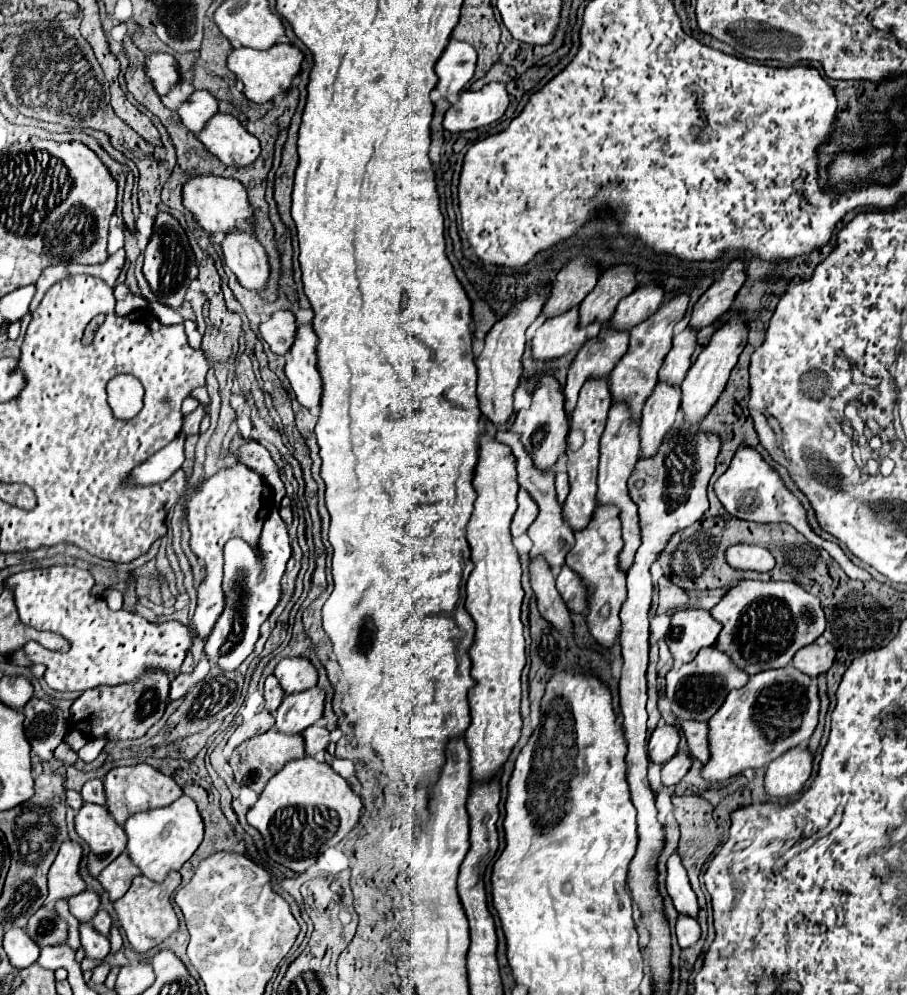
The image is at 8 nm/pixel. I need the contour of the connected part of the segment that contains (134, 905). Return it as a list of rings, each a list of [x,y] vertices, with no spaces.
[[[177,871],[169,873],[165,877],[165,881],[161,881],[161,883],[153,883],[147,877],[135,877],[129,891],[121,899],[117,899],[113,903],[119,929],[121,929],[121,933],[125,937],[125,941],[129,943],[129,947],[135,953],[139,953],[139,955],[147,953],[149,949],[157,947],[171,933],[177,931],[179,919],[177,919],[173,907],[171,907],[171,893],[179,887],[179,883],[181,883],[181,875]]]

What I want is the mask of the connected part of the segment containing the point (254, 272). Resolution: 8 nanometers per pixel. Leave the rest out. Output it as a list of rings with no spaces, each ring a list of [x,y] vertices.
[[[233,231],[233,235],[225,235],[221,251],[227,267],[237,275],[243,287],[253,291],[261,291],[265,287],[269,277],[267,255],[253,235],[245,235],[245,231]]]

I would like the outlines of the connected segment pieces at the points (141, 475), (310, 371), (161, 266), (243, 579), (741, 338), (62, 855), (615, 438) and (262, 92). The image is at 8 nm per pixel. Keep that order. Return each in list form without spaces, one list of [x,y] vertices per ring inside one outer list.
[[[179,434],[177,439],[173,439],[169,445],[165,445],[153,457],[149,457],[141,465],[137,465],[127,475],[125,483],[127,485],[137,485],[137,487],[147,487],[147,485],[157,485],[157,483],[163,483],[165,479],[169,479],[185,460],[185,439],[185,434]]]
[[[311,323],[297,325],[297,335],[293,347],[285,355],[285,375],[291,383],[291,389],[297,401],[303,407],[317,407],[321,399],[321,375],[317,371],[317,357],[315,357],[317,335]]]
[[[157,213],[155,223],[153,223],[153,235],[151,235],[143,255],[145,255],[143,273],[145,273],[145,279],[151,285],[153,293],[157,295],[157,301],[177,309],[183,303],[185,291],[189,289],[191,281],[197,277],[197,263],[195,263],[193,251],[189,247],[185,229],[179,225],[179,221],[171,213]]]
[[[273,511],[265,521],[259,539],[259,549],[263,551],[263,559],[259,559],[255,551],[243,539],[237,537],[229,539],[223,547],[225,557],[223,589],[227,595],[227,607],[219,617],[219,621],[215,623],[213,633],[205,641],[205,655],[209,663],[217,665],[221,671],[235,671],[247,659],[247,655],[253,653],[253,645],[259,639],[259,629],[281,597],[279,581],[291,557],[291,545],[287,525],[283,523],[279,511]]]
[[[733,317],[727,325],[723,325],[713,335],[709,345],[701,351],[697,361],[691,365],[685,381],[681,383],[681,415],[683,415],[683,423],[687,423],[691,427],[697,427],[707,417],[711,407],[717,403],[717,399],[725,391],[729,375],[731,375],[733,367],[737,365],[737,357],[743,351],[745,343],[747,343],[747,325],[745,325],[743,317]]]
[[[65,841],[47,873],[49,895],[43,907],[49,907],[49,903],[69,899],[85,891],[85,881],[79,875],[79,861],[81,861],[81,845],[75,841]]]
[[[619,403],[611,407],[609,419],[605,433],[601,437],[601,459],[599,459],[599,491],[597,491],[597,501],[601,505],[613,505],[619,509],[619,519],[623,525],[623,549],[619,555],[619,567],[627,575],[629,567],[633,565],[633,555],[637,553],[637,547],[641,545],[641,529],[639,529],[639,519],[637,519],[637,505],[633,499],[629,499],[627,491],[627,479],[633,473],[633,467],[639,459],[639,423],[631,423],[629,411]]]
[[[277,43],[277,47],[269,47],[269,51],[235,47],[227,57],[227,67],[237,75],[237,79],[243,81],[245,85],[243,93],[247,95],[247,99],[255,103],[267,103],[273,101],[275,95],[281,95],[289,89],[291,79],[301,69],[301,61],[303,61],[303,53],[297,47],[289,43]]]

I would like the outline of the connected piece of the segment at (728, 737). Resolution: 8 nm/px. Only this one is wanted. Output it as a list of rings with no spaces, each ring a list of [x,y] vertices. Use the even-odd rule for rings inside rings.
[[[787,665],[783,669],[761,671],[741,689],[733,689],[719,711],[709,719],[709,761],[701,767],[707,783],[721,783],[745,769],[765,767],[785,751],[805,745],[817,727],[819,695],[817,683]]]

